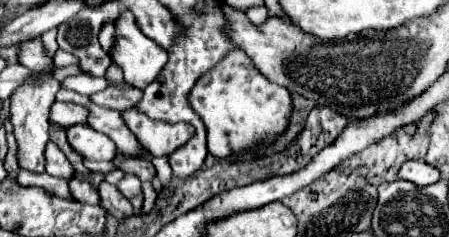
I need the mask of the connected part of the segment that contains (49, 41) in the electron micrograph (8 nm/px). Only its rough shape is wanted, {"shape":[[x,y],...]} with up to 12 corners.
{"shape":[[57,28],[41,38],[46,54],[53,58],[58,49]]}

